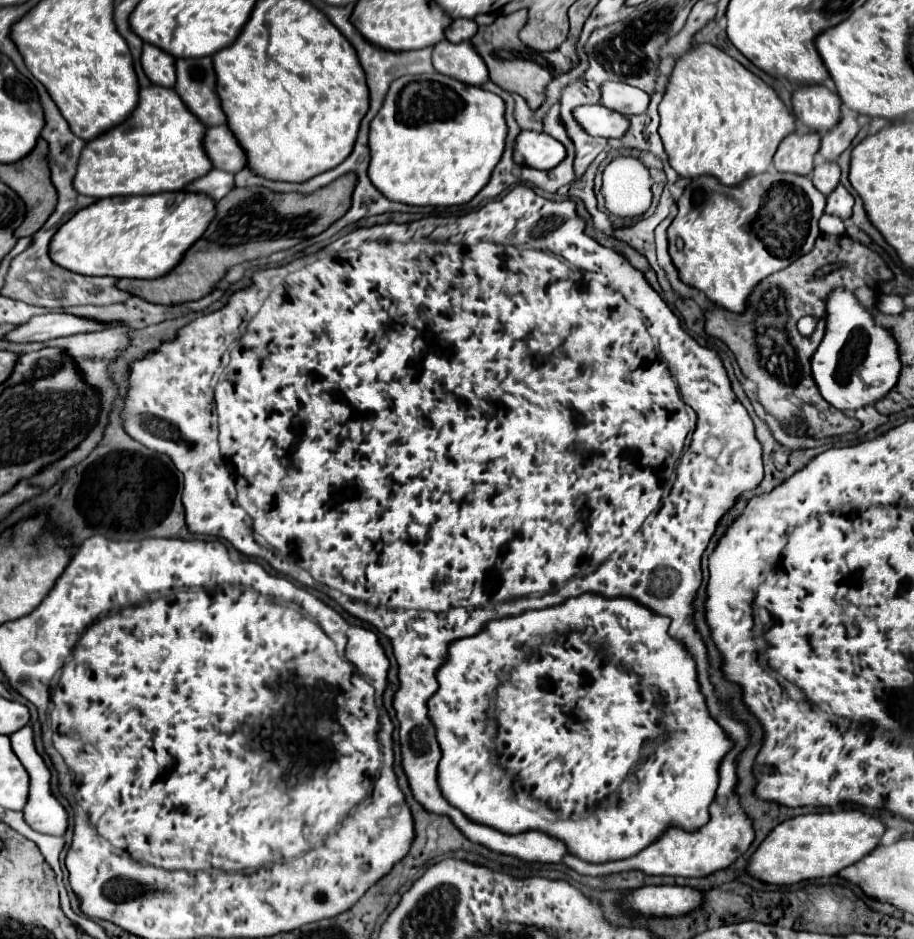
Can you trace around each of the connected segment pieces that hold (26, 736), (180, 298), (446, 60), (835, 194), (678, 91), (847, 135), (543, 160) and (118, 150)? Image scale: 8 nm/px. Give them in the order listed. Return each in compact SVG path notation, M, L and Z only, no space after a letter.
M26 725L26 727L22 727L22 731L12 733L10 741L12 741L14 753L18 755L18 759L22 761L22 765L26 767L26 771L30 775L30 797L28 797L28 803L24 807L24 819L26 819L26 823L32 829L36 829L40 833L46 833L46 835L64 835L64 831L68 827L68 813L66 813L66 809L60 805L60 801L50 791L50 769L46 767L44 759L36 751L32 725Z
M204 239L196 241L190 251L184 255L182 263L172 269L168 275L158 277L158 279L120 279L118 287L126 289L142 299L148 299L150 303L162 303L162 305L174 305L174 303L188 303L188 301L198 301L206 295L210 295L216 285L226 277L226 273L244 261L252 261L252 259L260 259L260 257L268 257L276 251L284 251L290 249L298 243L302 243L304 239L270 239L270 241L254 241L254 243L244 243L238 247L218 247L216 243L206 243Z
M444 39L436 43L432 49L432 65L438 73L468 85L484 85L488 81L486 63L470 41L450 43Z
M840 185L840 187L836 187L836 191L832 191L832 193L828 195L826 213L828 213L828 215L838 215L840 219L848 221L848 219L852 217L852 205L854 205L852 195Z
M714 45L692 47L676 61L658 113L658 131L678 177L710 175L726 187L766 173L780 141L796 129L776 91Z
M844 115L838 127L834 127L830 133L822 137L822 147L820 155L824 161L836 161L844 149L850 147L852 139L858 133L858 121L852 115Z
M522 131L516 139L514 161L522 167L534 167L542 171L550 171L566 157L566 149L548 133Z
M150 85L140 91L138 107L126 123L86 145L74 177L74 189L98 199L186 189L212 169L206 151L202 151L204 133L206 125L198 121L172 87Z

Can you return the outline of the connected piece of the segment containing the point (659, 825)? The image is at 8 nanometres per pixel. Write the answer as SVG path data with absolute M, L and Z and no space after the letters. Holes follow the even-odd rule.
M586 593L586 595L570 597L570 599L566 599L566 603L560 603L558 607L546 607L542 611L524 611L522 615L494 619L482 629L482 633L462 639L462 643L466 643L466 645L462 645L462 649L460 649L460 639L450 643L448 653L446 653L446 663L442 667L438 667L438 671L436 671L438 691L428 701L428 715L430 715L430 721L434 723L436 739L438 739L440 749L442 749L442 759L440 759L440 765L438 765L438 787L442 791L444 799L450 805L454 805L456 809L462 809L462 813L470 821L494 827L494 829L498 829L506 835L518 835L520 831L548 833L550 837L564 841L570 855L576 855L578 859L582 859L586 863L608 863L608 861L630 859L630 857L638 855L642 849L646 849L648 845L652 845L654 841L658 841L662 837L662 833L666 833L672 827L680 827L682 831L698 831L700 827L704 827L710 821L708 819L710 817L708 807L710 807L710 803L716 795L718 763L722 763L722 755L726 755L726 751L730 751L730 747L734 743L726 735L726 731L722 731L722 737L718 735L718 739L712 739L712 737L708 739L706 723L700 727L698 721L694 721L692 711L694 711L696 705L700 707L700 711L708 709L706 703L704 703L706 697L698 689L698 673L696 673L694 657L690 655L690 651L686 651L686 645L680 639L670 637L668 625L670 625L670 621L666 617L650 613L650 609L642 607L640 603L634 603L634 599L626 599L626 597L606 599L602 595ZM516 663L518 663L518 667L514 667L514 671L510 671L510 679L506 679L508 669ZM492 683L496 683L496 687L498 687L496 697L494 697L498 731L494 735L494 747L491 751L486 751L486 747L484 747L484 739L486 739L484 729L486 727L482 725L482 721L486 721L486 707L488 707L488 701L490 701L490 685ZM668 707L670 707L670 713L672 713L672 721L666 719L668 717ZM678 717L690 717L692 721L688 725L684 721L684 727L680 727ZM658 739L664 739L664 743L658 745L658 749L660 747L664 749L662 763L650 763L650 767L646 767L642 771L636 771L636 781L632 781L632 785L624 785L628 775L634 769L638 769L638 765L640 765L640 747L642 747L642 743L644 741L658 741ZM542 805L548 807L554 815L546 815ZM584 813L588 815L586 819L570 819L572 815L584 815Z

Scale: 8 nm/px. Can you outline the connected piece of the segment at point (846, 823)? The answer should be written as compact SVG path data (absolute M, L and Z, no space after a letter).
M838 809L838 811L798 815L798 817L782 821L778 827L774 827L770 831L770 835L760 843L760 847L752 855L752 859L748 863L748 873L752 873L756 879L762 879L762 881L774 883L774 885L792 885L792 883L800 883L804 879L832 877L838 871L842 871L844 867L858 863L862 857L866 857L870 851L874 851L884 833L886 833L886 825L884 825L882 817L878 813L864 813L860 809Z

